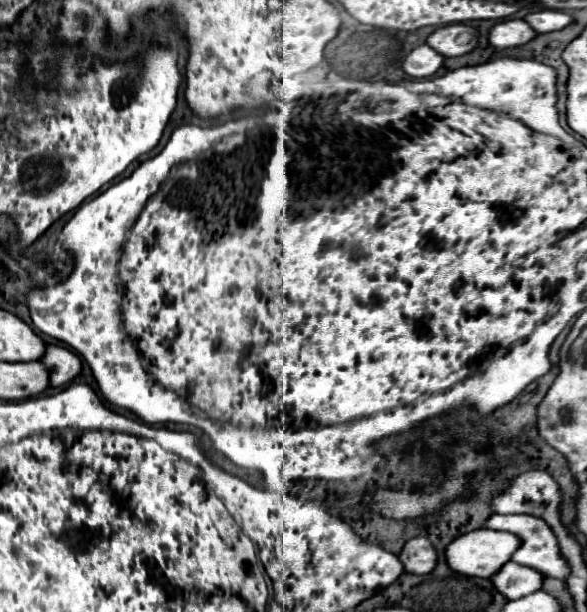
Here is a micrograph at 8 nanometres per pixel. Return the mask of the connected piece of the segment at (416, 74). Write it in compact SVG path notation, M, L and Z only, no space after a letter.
M417 46L413 48L405 60L403 60L403 72L409 74L411 78L427 78L427 76L433 76L441 64L445 62L445 58L437 52L433 52L429 46Z

